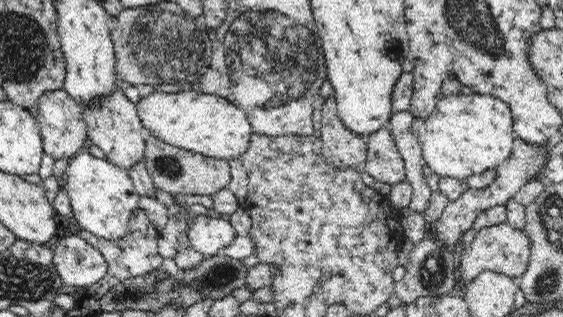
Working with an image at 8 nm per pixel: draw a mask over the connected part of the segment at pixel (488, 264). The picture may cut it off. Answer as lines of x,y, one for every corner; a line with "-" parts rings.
508,222
479,229
476,237
469,244
462,245
457,251
457,264
461,275
459,280
467,285
486,271
503,274
517,280
527,270
530,256
530,240
524,229
517,230

